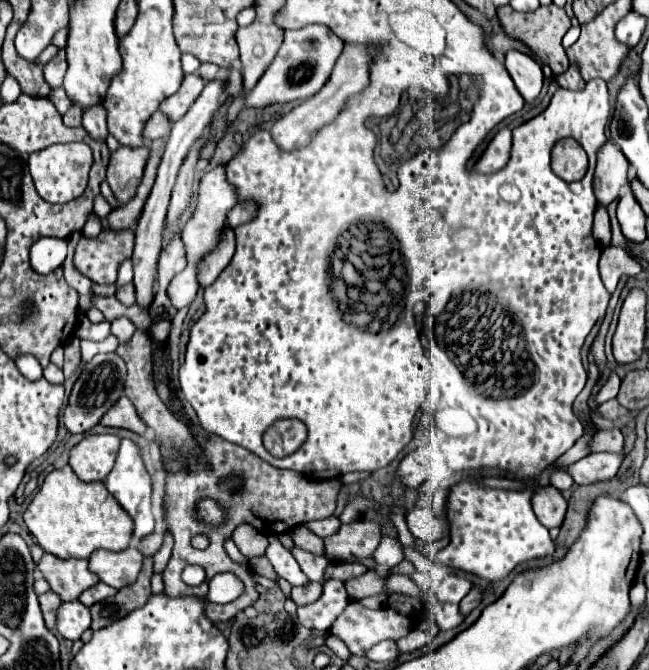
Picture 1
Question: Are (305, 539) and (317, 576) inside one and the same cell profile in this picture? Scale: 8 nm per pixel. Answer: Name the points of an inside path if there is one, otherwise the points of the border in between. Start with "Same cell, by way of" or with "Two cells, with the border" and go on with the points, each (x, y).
Two cells, with the border (295, 547), (300, 548), (301, 550), (306, 550), (306, 552), (310, 552), (310, 554), (315, 554), (316, 556), (324, 555)

